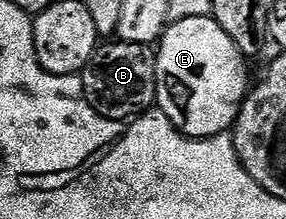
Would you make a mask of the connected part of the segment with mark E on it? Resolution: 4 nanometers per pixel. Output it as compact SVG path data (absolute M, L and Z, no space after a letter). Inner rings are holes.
M204 17L203 19L183 19L183 23L175 23L169 25L165 32L161 34L161 40L155 49L157 55L157 100L156 108L167 115L167 119L171 119L171 123L179 132L184 133L186 137L214 137L220 133L227 133L232 130L233 124L237 121L237 112L241 110L241 104L251 88L251 80L249 81L249 69L245 54L239 51L239 47L227 35L227 31L223 31L223 27L219 27L219 23L214 21L212 17Z

